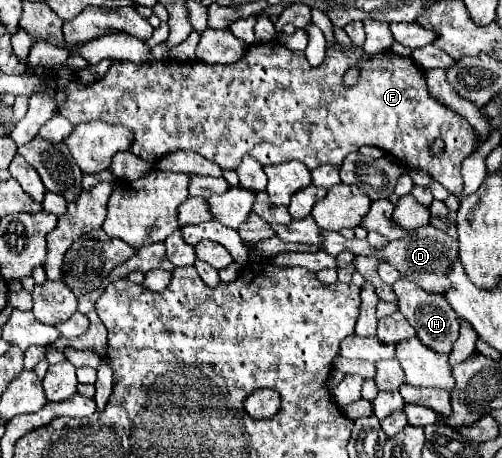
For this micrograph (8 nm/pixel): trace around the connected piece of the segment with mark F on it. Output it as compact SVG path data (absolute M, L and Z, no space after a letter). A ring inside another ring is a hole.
M266 42L266 44L252 44L248 50L246 50L246 56L242 56L242 60L234 62L234 64L228 64L228 66L222 66L222 64L206 64L206 62L198 62L198 60L192 60L192 62L148 62L148 64L134 64L134 62L120 62L116 60L104 78L88 84L88 86L80 86L76 80L72 80L68 86L66 86L66 102L60 106L58 110L64 118L68 118L74 126L80 124L80 122L88 122L88 120L102 120L106 124L122 124L126 128L130 128L134 132L134 144L132 144L132 152L144 160L158 160L170 152L178 152L178 150L190 150L190 152L196 152L212 162L216 162L222 170L236 170L238 164L242 162L242 156L244 154L250 154L252 158L256 158L260 164L282 164L286 160L300 160L302 164L306 164L310 170L318 168L318 166L324 166L324 164L332 164L332 166L340 166L342 160L350 154L350 152L356 152L360 146L368 144L368 146L376 146L380 150L384 150L386 154L390 154L398 164L402 164L404 168L408 170L426 170L432 174L432 178L436 182L440 182L444 188L448 188L452 194L460 194L462 192L462 176L460 176L460 164L466 156L470 156L470 152L474 150L474 144L476 144L476 134L474 134L474 128L470 128L470 124L456 112L452 112L450 108L438 104L426 90L426 80L424 80L424 72L410 60L410 58L402 58L402 56L396 56L394 52L384 52L384 54L378 54L378 56L372 56L372 60L366 60L362 58L362 48L350 48L350 50L342 50L338 44L332 46L332 50L328 50L328 56L326 60L312 68L304 56L304 52L292 52L288 50L286 46L278 44L278 42ZM352 64L358 64L362 68L360 72L360 80L356 86L352 88L344 88L342 86L342 76L346 74L346 70L352 66ZM436 138L442 138L446 148L444 148L444 154L440 156L432 156L428 152L428 146L432 140Z

